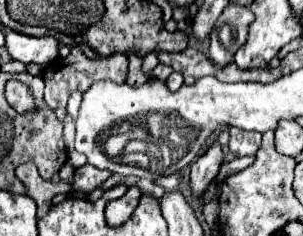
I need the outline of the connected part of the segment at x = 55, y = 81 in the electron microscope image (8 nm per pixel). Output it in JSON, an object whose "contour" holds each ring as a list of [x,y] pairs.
{"contour":[[[72,48],[66,58],[58,58],[56,62],[52,62],[44,70],[44,74],[42,74],[42,78],[46,82],[44,102],[52,110],[66,108],[66,102],[68,102],[68,98],[74,90],[86,92],[98,80],[112,80],[116,84],[124,84],[126,74],[128,74],[128,58],[124,54],[114,54],[114,56],[108,56],[108,58],[88,58],[80,48]]]}

